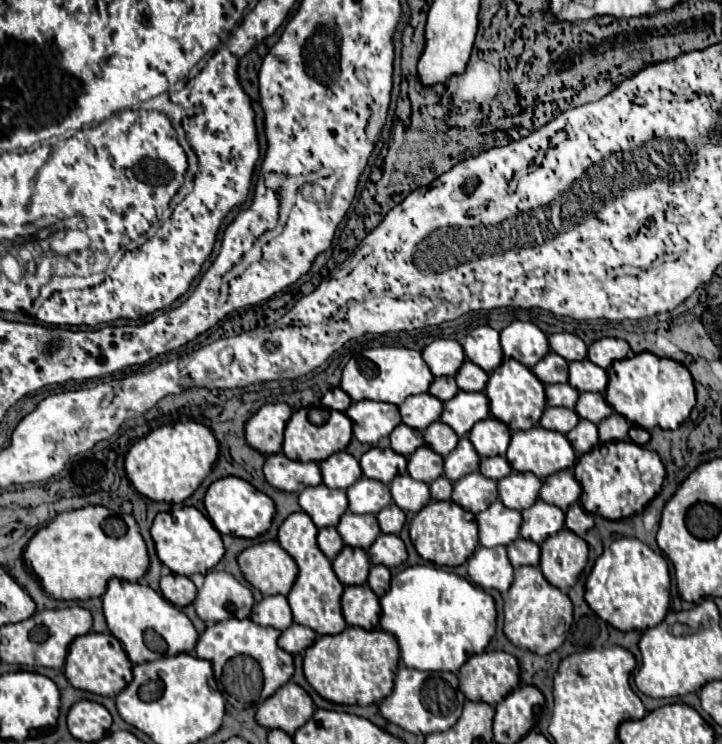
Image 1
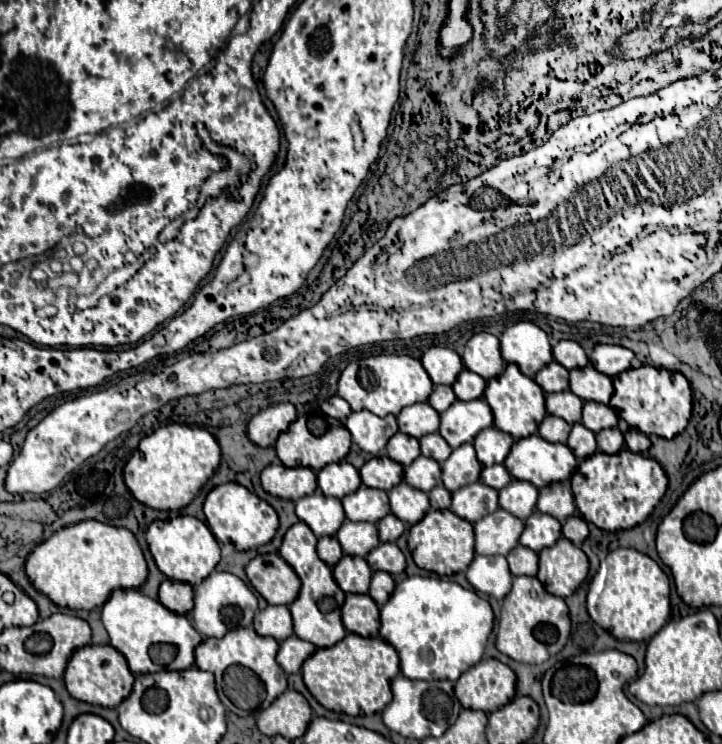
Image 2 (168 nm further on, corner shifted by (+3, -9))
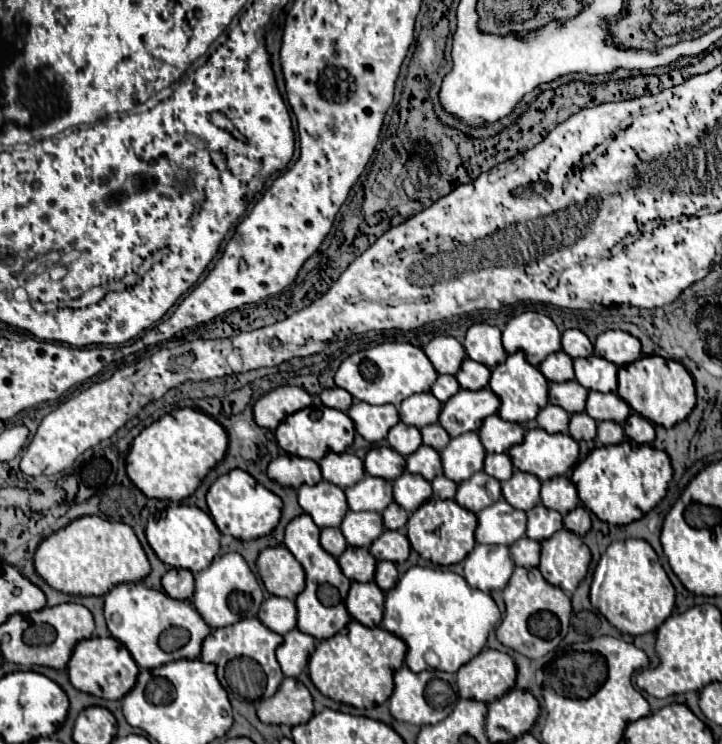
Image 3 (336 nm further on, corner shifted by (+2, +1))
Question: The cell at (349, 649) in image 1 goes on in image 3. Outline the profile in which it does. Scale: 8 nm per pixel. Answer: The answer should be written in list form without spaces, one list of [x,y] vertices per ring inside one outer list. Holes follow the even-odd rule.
[[[355,620],[333,638],[321,640],[309,658],[309,676],[321,694],[353,708],[383,704],[393,692],[393,672],[401,668],[405,644],[385,628],[367,628]]]

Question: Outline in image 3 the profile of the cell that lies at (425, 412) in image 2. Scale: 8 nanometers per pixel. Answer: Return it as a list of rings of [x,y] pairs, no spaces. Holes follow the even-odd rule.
[[[431,392],[413,394],[413,396],[405,398],[405,402],[401,402],[401,406],[399,406],[401,422],[415,426],[415,428],[437,424],[439,412],[441,412],[441,402],[437,398],[433,398]]]

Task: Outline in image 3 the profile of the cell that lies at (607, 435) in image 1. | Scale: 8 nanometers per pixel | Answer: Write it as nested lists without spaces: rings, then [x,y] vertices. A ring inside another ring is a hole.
[[[599,422],[597,424],[597,440],[601,444],[619,444],[625,440],[623,426],[617,422]]]

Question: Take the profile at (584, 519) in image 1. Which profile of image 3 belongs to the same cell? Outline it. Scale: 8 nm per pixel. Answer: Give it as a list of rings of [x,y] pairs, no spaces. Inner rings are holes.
[[[577,506],[563,518],[563,524],[567,530],[583,536],[591,528],[591,516],[583,506]]]

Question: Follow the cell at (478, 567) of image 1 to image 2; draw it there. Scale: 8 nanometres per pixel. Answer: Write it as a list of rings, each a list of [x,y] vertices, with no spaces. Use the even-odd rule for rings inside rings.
[[[476,554],[468,566],[466,580],[474,590],[496,598],[498,602],[510,592],[512,574],[508,570],[508,562],[504,556],[480,556]]]

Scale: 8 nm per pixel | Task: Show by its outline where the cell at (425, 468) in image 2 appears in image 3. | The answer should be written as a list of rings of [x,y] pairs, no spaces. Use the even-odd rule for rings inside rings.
[[[421,446],[419,450],[415,450],[413,454],[407,456],[407,470],[411,474],[419,474],[425,480],[433,480],[435,476],[443,474],[443,466],[441,466],[441,456],[437,450],[433,450],[431,446]]]

